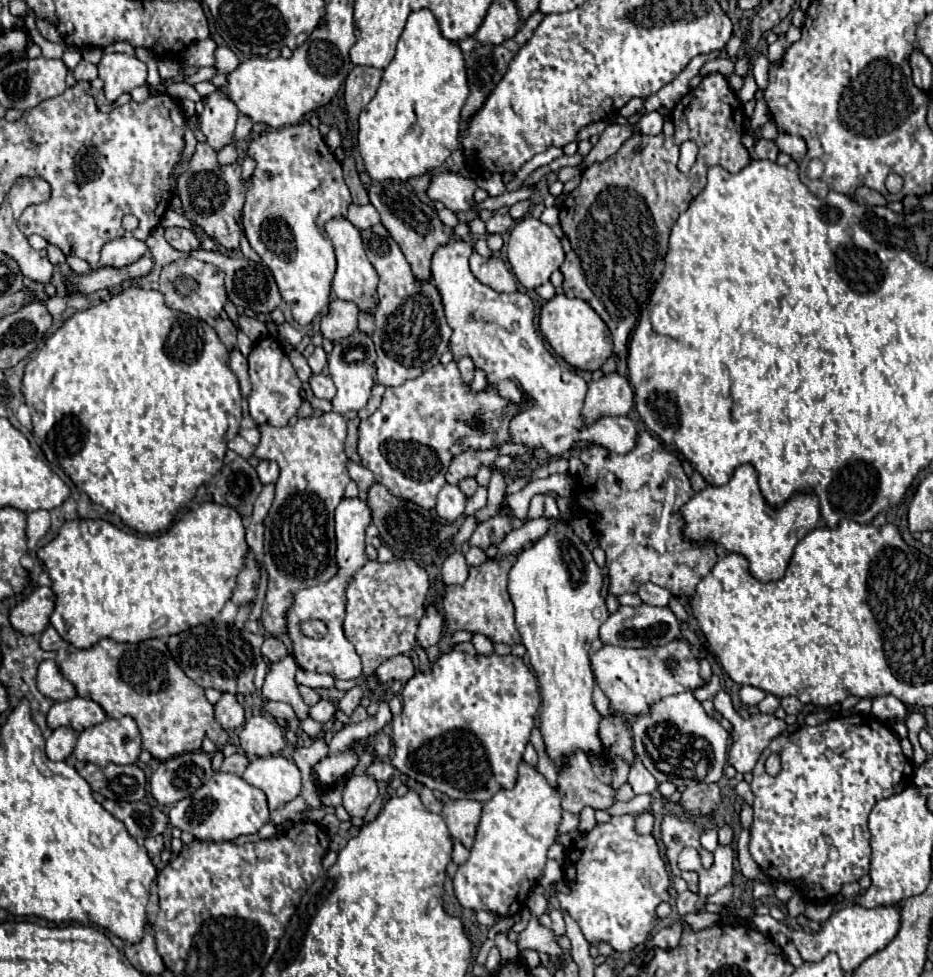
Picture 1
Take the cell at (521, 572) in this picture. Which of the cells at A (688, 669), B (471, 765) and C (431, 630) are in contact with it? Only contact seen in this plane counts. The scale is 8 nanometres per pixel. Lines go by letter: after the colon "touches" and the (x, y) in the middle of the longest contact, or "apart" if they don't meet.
A: touches (592, 668)
B: touches (538, 692)
C: apart

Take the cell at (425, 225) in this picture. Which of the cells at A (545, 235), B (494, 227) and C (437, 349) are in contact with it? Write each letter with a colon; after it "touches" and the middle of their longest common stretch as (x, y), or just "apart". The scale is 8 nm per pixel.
A: apart
B: apart
C: touches (403, 253)

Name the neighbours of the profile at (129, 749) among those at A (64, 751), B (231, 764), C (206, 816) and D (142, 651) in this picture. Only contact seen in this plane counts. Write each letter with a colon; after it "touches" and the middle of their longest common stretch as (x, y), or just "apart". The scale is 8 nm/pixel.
A: touches (75, 743)
B: apart
C: apart
D: touches (136, 725)

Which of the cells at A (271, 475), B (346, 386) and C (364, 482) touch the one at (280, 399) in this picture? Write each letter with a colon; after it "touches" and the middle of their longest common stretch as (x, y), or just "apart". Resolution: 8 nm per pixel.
A: apart
B: apart
C: apart

